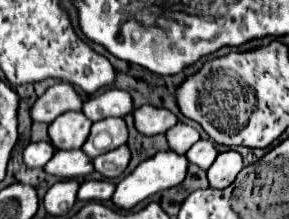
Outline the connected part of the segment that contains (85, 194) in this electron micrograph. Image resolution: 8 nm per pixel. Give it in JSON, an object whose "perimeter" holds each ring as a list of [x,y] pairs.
{"perimeter":[[[87,180],[81,184],[77,198],[85,202],[91,202],[91,200],[105,202],[105,200],[111,200],[113,192],[115,192],[115,184],[109,180]]]}

